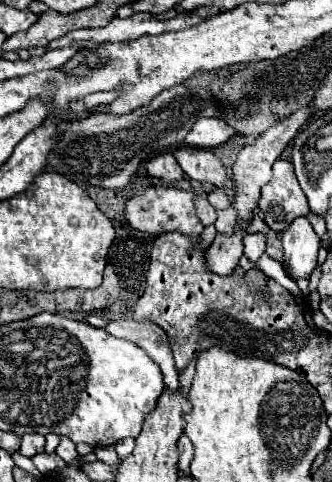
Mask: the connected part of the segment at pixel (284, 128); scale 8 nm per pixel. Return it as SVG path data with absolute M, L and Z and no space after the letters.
M305 105L299 111L295 111L291 117L285 117L283 121L279 121L277 125L273 125L271 129L267 129L265 133L261 133L253 145L247 145L239 151L237 161L233 165L233 181L237 185L237 197L235 197L235 207L239 211L239 219L245 219L249 215L251 209L255 209L257 199L259 199L259 189L263 183L269 181L271 177L271 165L279 159L279 155L283 153L283 149L289 145L289 141L299 133L299 129L309 121L309 117L313 115L315 107L313 105Z

